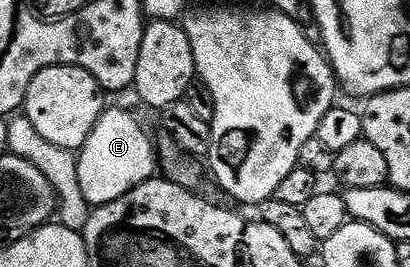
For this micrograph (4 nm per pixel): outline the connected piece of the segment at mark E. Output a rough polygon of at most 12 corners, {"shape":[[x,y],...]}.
{"shape":[[101,112],[77,155],[102,207],[154,178],[159,151],[131,112]]}

